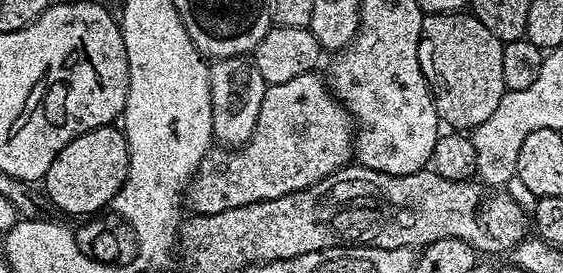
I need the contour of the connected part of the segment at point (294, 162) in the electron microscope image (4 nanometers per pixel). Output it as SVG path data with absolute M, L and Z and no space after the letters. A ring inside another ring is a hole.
M309 71L305 74L297 74L297 78L293 78L289 82L268 84L265 90L265 98L261 98L261 114L257 114L257 126L253 130L253 138L249 138L249 142L241 148L230 149L226 146L212 147L211 151L207 153L206 158L201 162L201 166L195 171L195 176L191 180L191 183L188 184L185 193L186 203L189 205L192 213L200 216L212 216L213 214L221 214L221 210L233 210L237 206L249 206L253 202L269 202L273 198L285 198L285 194L305 190L309 186L321 182L321 178L325 178L337 170L346 168L352 163L353 153L355 151L356 125L353 123L351 115L347 113L347 109L331 93L331 89L327 87L324 77L322 75L315 75L316 73L314 71Z

